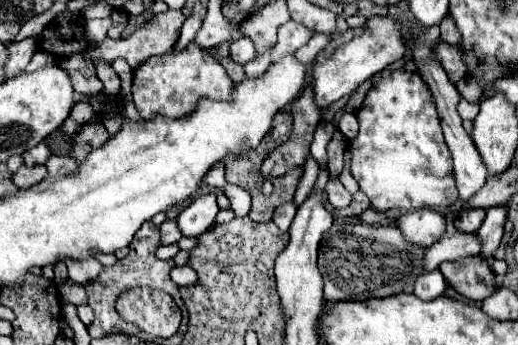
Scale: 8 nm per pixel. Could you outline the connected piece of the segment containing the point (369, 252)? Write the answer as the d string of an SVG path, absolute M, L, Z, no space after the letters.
M365 223L337 225L323 235L319 245L319 271L325 281L327 301L365 301L373 297L411 291L415 279L423 273L425 247L405 241L397 227L373 227Z

